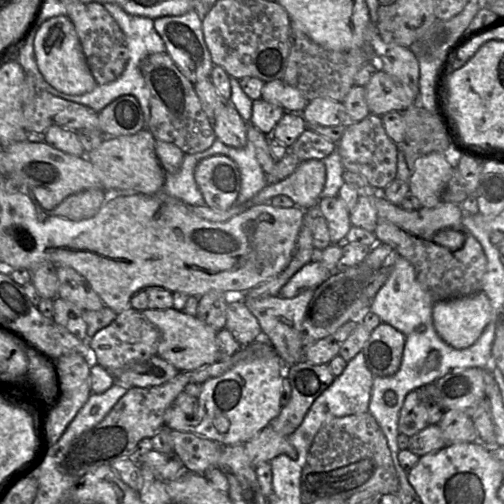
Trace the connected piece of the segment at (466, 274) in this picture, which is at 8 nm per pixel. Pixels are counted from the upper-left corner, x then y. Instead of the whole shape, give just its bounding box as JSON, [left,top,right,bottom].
[363,191,487,303]

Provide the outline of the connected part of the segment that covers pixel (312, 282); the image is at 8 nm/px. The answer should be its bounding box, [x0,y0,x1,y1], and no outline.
[278,258,330,298]

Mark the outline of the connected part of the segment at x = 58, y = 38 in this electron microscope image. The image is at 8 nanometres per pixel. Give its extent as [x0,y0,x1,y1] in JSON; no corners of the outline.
[34,15,97,95]

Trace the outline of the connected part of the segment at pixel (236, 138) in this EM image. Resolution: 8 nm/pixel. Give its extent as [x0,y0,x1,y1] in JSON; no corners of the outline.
[212,102,247,148]

